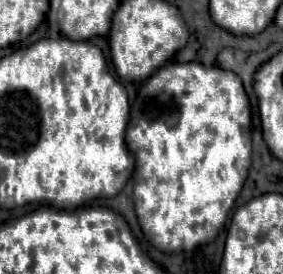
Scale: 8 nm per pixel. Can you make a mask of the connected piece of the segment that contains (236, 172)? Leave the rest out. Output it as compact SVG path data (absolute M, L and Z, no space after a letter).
M199 62L165 64L139 88L125 144L135 154L133 202L147 240L169 254L213 242L251 166L251 108L241 78Z

